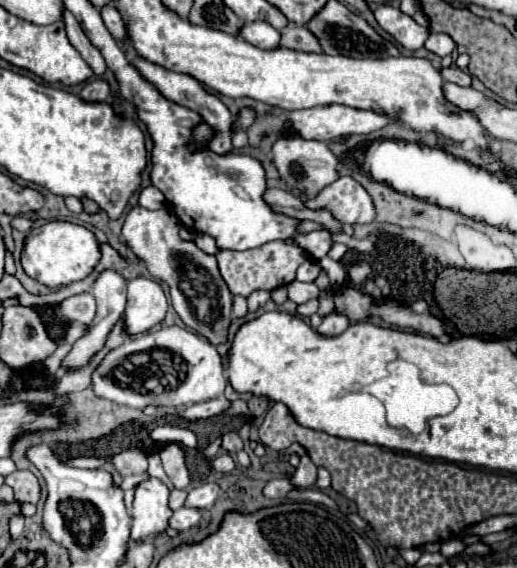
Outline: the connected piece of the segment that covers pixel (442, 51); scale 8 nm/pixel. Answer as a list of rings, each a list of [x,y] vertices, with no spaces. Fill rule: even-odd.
[[[432,33],[428,39],[426,39],[426,45],[424,45],[428,51],[440,55],[440,57],[446,57],[450,55],[454,49],[456,49],[456,43],[452,41],[452,37],[448,37],[446,33]]]

